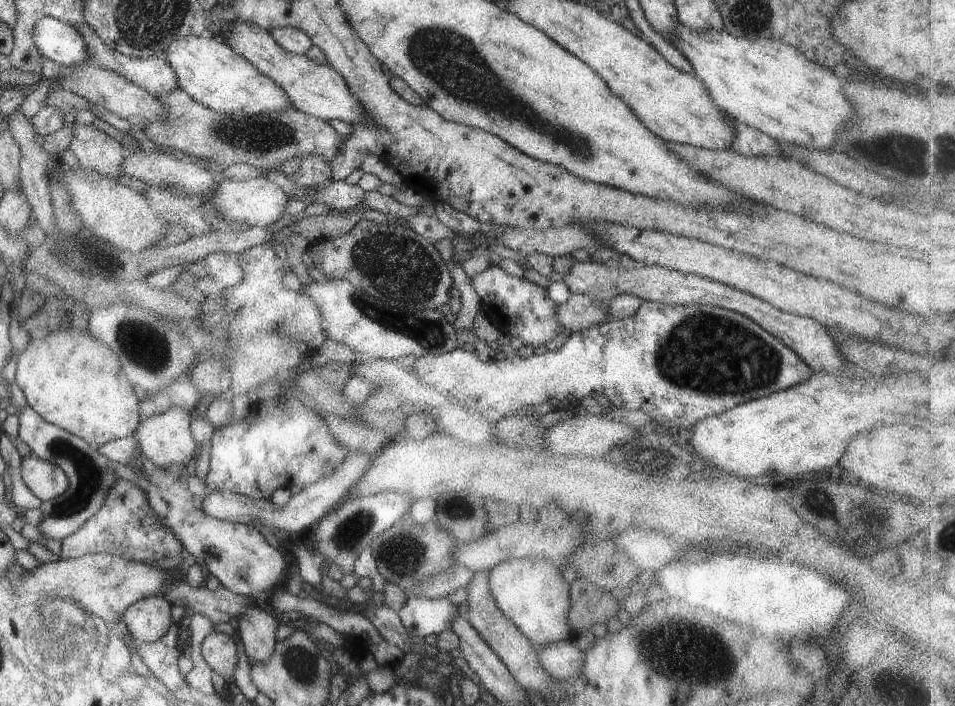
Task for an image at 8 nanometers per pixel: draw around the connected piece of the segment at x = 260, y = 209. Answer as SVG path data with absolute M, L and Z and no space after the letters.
M259 176L242 181L231 179L218 179L218 186L210 200L217 211L224 216L230 224L233 222L252 226L269 226L281 218L285 210L285 204L289 197L271 180L271 176Z

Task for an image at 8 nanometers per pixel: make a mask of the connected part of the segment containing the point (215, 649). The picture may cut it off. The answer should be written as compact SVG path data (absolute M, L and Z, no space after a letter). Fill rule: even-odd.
M211 632L201 641L200 655L213 672L221 673L227 679L232 676L238 652L227 635Z

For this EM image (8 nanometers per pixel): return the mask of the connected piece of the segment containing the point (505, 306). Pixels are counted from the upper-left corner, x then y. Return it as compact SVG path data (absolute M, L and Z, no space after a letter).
M493 264L474 274L470 284L482 300L482 311L498 332L518 336L524 344L536 347L554 338L563 328L555 314L558 304L547 295L545 287L511 276Z

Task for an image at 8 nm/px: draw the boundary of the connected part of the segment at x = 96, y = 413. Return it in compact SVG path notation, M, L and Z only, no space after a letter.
M73 330L47 331L41 340L31 340L18 355L14 382L25 396L26 405L45 422L63 428L87 444L101 446L133 435L139 426L139 402L133 386L127 382L117 356L103 342L87 333Z

